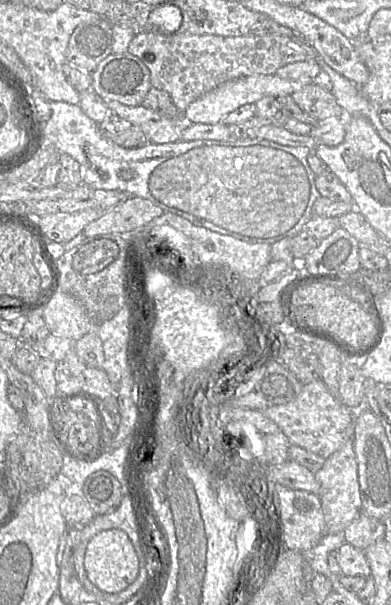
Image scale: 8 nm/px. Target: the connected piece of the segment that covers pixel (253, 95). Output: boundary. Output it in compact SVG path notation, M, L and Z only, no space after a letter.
M276 74L242 77L228 81L200 96L190 103L182 114L188 123L216 124L219 123L225 115L244 104L254 104L265 96L273 96L277 98L292 95L294 92L302 89L305 85L307 85L305 82L283 79Z

